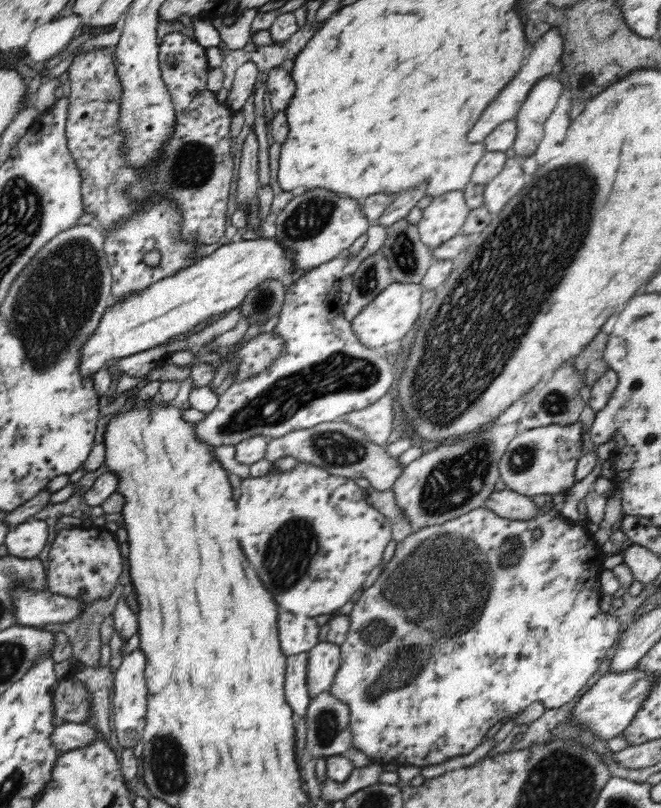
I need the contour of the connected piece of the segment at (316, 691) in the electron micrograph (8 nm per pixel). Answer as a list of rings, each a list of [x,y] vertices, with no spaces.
[[[324,641],[316,643],[307,653],[305,688],[312,700],[327,692],[339,665],[339,646]]]

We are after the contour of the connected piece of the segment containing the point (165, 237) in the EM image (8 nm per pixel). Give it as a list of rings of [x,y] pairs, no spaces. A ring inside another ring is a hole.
[[[156,200],[150,204],[144,216],[130,220],[128,224],[118,224],[112,233],[106,235],[105,252],[107,253],[107,262],[111,271],[112,293],[114,301],[118,298],[128,296],[130,292],[138,292],[145,286],[152,284],[156,280],[162,280],[166,276],[172,276],[184,266],[194,264],[192,253],[198,249],[198,245],[188,245],[178,239],[177,224],[180,217],[177,214],[177,208],[173,206],[172,214],[166,212],[166,206],[160,206],[162,200]],[[152,249],[158,249],[162,254],[162,261],[155,268],[147,268],[142,264],[142,257],[146,252]]]

